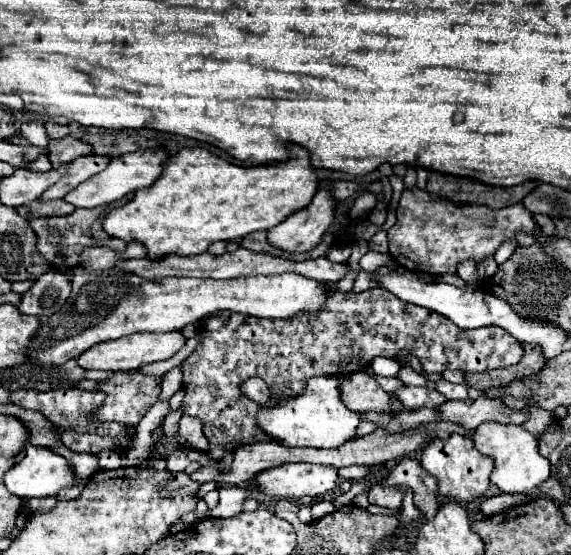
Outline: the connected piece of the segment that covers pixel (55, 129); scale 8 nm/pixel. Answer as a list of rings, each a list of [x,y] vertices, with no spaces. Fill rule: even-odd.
[[[48,120],[44,126],[46,126],[46,132],[48,132],[48,136],[50,136],[50,138],[64,138],[64,136],[68,136],[68,134],[70,134],[68,126],[58,124],[58,122],[52,122],[52,120]]]

